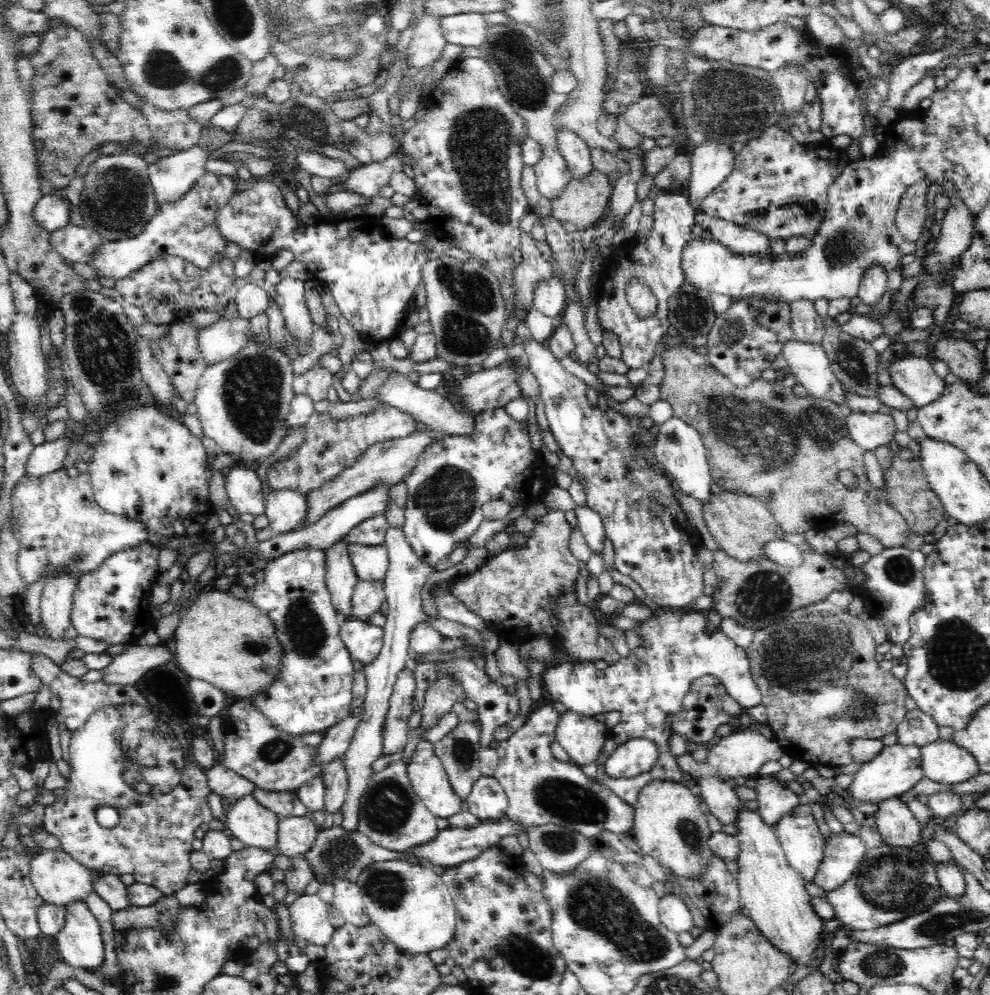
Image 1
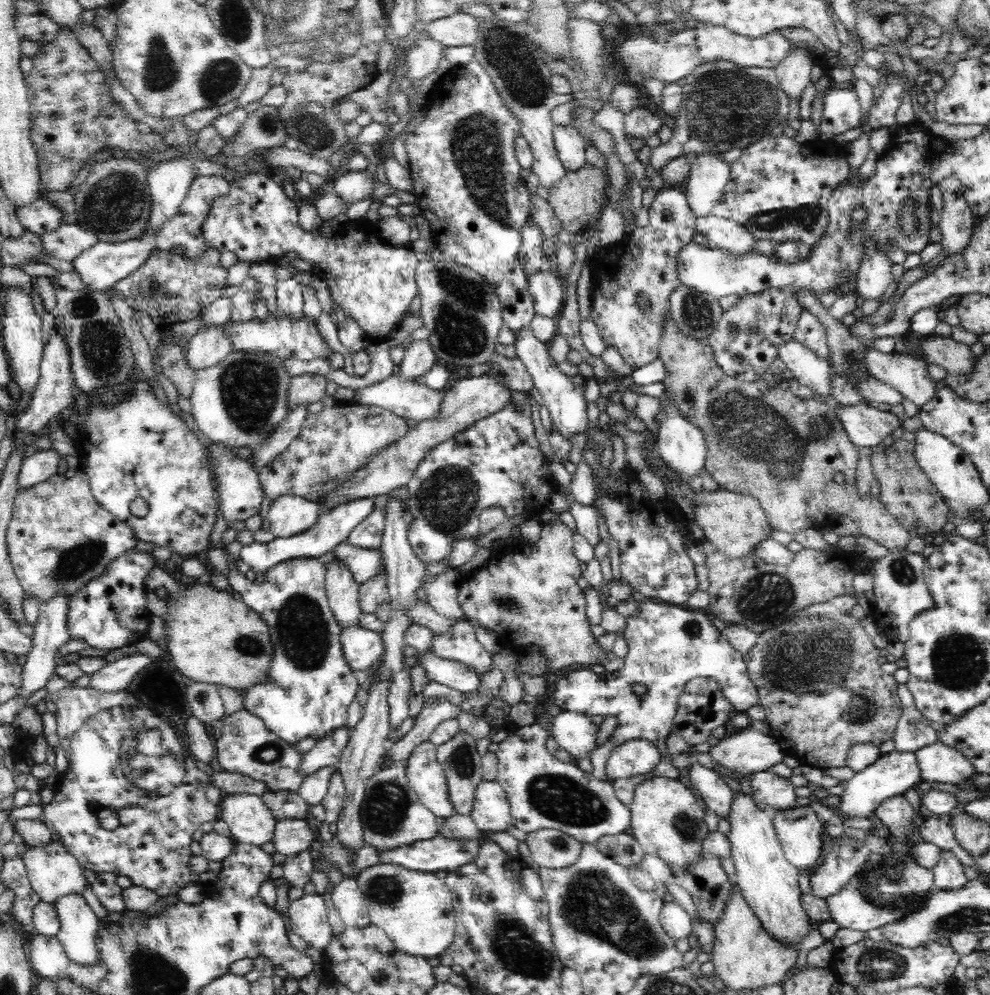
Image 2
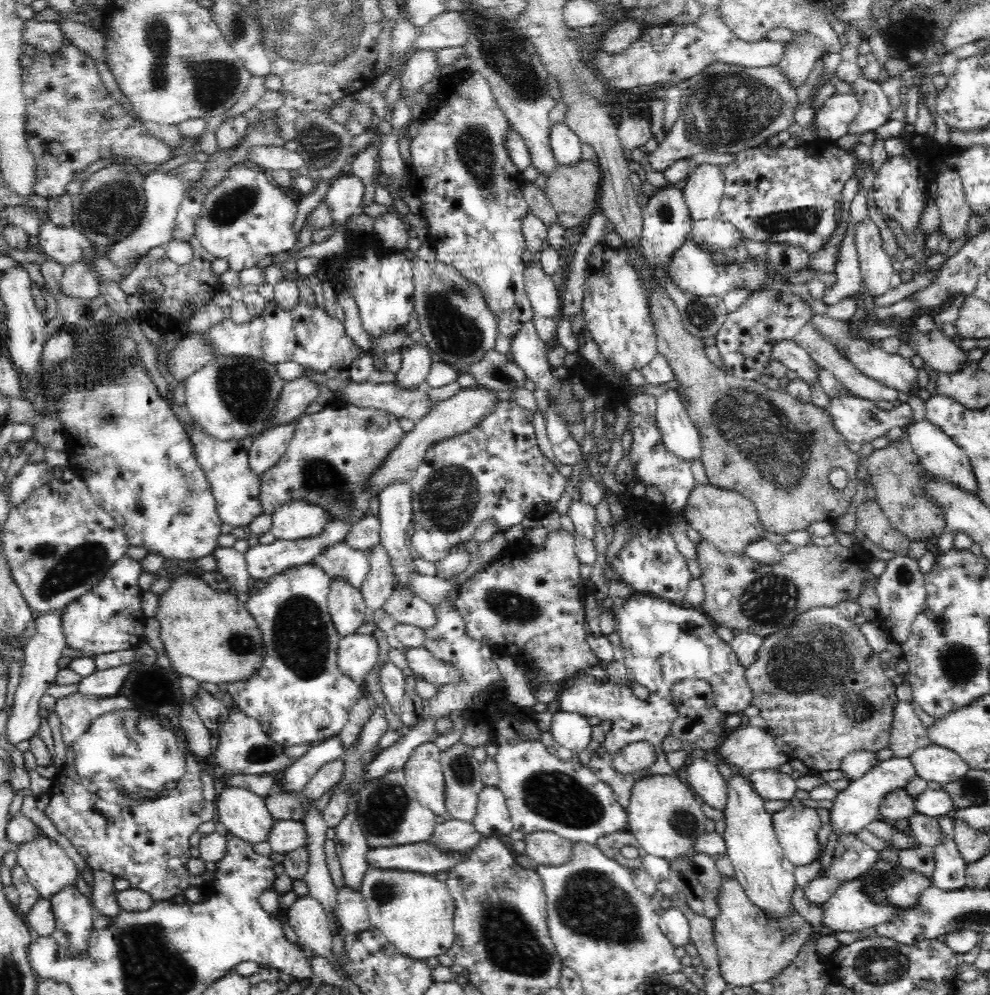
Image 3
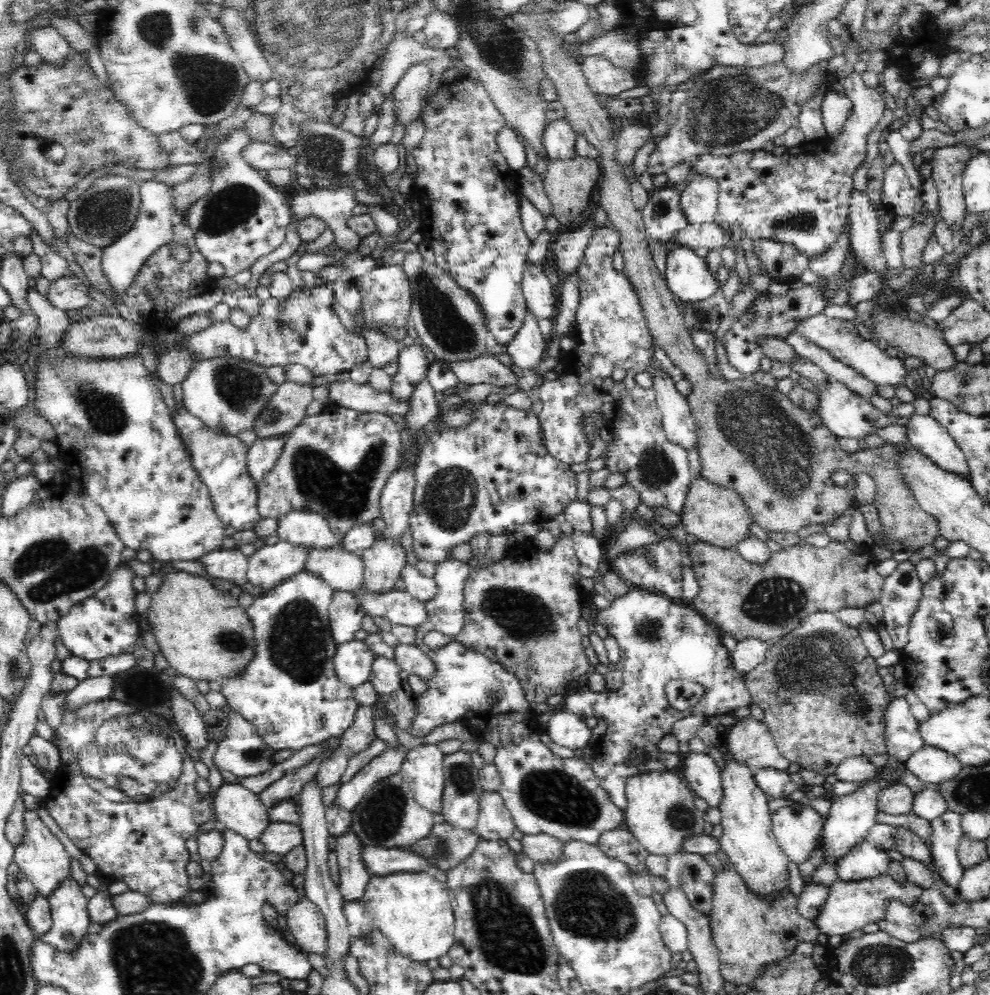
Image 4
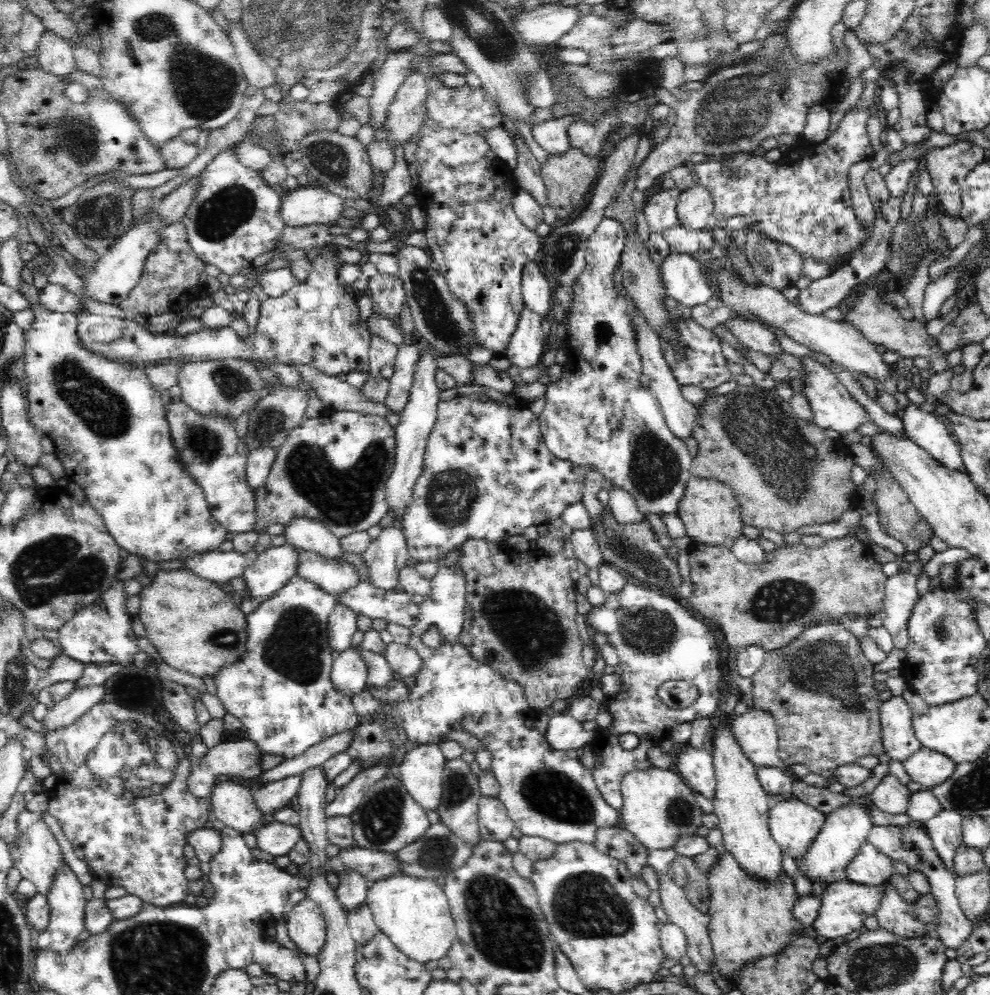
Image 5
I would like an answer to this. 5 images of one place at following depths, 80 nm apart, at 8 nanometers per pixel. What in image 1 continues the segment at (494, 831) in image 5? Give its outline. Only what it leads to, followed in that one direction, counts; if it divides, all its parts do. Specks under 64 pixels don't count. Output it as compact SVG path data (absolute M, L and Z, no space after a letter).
M480 775L468 796L466 804L480 821L493 823L507 814L509 800L498 779Z

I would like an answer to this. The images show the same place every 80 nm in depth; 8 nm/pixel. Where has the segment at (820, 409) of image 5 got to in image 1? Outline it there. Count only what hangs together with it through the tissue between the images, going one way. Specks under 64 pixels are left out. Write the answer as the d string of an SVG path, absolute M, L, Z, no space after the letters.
M850 411L848 412L845 424L847 425L847 431L851 435L851 440L864 451L875 451L880 446L889 446L897 432L892 416L880 414L880 412L864 413Z

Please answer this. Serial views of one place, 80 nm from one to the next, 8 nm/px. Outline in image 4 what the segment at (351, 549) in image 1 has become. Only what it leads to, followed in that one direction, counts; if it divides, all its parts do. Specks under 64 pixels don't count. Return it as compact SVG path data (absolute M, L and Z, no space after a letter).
M342 544L329 549L311 549L307 553L303 570L326 581L333 591L357 591L364 582L364 561L360 554L346 550Z

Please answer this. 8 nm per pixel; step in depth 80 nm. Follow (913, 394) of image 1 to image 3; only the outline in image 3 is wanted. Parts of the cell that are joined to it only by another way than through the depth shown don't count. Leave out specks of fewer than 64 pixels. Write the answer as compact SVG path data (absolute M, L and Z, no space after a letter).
M814 314L811 316L812 325L816 331L820 331L824 335L826 341L834 345L836 351L848 360L850 365L853 365L859 372L865 376L884 384L885 386L895 388L900 392L906 393L909 396L915 394L918 398L926 401L932 396L931 392L927 390L921 391L918 385L918 368L912 364L910 359L903 358L900 354L886 353L880 346L870 345L869 341L864 339L856 339L848 333L849 321L838 321L826 315Z

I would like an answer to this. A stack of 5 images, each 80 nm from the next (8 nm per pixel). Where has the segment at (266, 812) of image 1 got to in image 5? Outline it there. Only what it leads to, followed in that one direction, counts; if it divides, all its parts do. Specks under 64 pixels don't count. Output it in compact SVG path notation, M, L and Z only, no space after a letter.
M231 780L216 783L209 796L213 820L222 820L226 827L242 834L256 833L268 816L262 815L251 789Z

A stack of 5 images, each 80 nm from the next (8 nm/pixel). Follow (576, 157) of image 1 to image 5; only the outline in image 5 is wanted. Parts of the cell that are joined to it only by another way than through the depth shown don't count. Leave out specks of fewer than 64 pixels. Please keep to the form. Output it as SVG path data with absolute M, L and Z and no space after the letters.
M565 115L557 119L539 122L532 126L532 135L549 155L563 153L571 147L568 126L575 121L576 118L573 115Z

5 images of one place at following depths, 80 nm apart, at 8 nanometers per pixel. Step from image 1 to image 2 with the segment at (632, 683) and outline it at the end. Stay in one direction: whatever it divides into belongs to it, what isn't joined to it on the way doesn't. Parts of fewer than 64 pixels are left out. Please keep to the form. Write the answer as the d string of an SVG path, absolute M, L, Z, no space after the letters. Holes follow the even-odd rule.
M644 600L640 604L640 612L630 616L626 620L626 628L624 628L624 638L628 642L628 656L623 658L622 666L619 671L614 671L612 674L608 672L596 674L592 670L576 669L574 672L567 672L564 675L556 676L556 688L551 694L552 704L556 704L562 711L583 714L586 716L616 716L618 724L608 740L598 745L591 752L591 762L593 765L593 775L598 780L610 781L614 787L616 796L627 807L633 800L634 790L638 784L644 780L650 780L654 777L666 777L674 780L680 776L679 768L672 763L672 755L668 752L667 738L671 735L672 720L677 713L678 696L682 694L684 686L688 680L698 677L710 677L718 681L722 693L726 700L732 703L732 707L736 713L746 713L746 710L751 706L758 704L758 689L754 687L752 679L747 673L747 662L744 656L732 646L731 642L726 638L723 632L716 630L714 624L710 622L708 614L704 614L704 610L684 610L684 606L670 606L662 602L650 602ZM633 684L644 684L646 693L640 697L632 690ZM644 739L653 742L660 751L660 762L646 774L636 774L630 779L607 777L605 766L610 758L611 752L629 740Z

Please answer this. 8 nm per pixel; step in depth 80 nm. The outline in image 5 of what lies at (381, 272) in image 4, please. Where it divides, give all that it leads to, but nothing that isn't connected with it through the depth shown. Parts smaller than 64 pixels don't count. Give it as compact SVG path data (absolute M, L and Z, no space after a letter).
M378 272L368 280L372 310L382 317L396 318L406 302L406 289L399 275Z

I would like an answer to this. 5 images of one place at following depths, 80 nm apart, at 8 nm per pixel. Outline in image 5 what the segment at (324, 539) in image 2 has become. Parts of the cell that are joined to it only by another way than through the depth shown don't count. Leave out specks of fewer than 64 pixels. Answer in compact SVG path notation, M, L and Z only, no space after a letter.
M288 543L281 546L272 545L246 567L243 578L255 608L263 600L274 596L278 589L295 575L297 564L295 550L295 546Z

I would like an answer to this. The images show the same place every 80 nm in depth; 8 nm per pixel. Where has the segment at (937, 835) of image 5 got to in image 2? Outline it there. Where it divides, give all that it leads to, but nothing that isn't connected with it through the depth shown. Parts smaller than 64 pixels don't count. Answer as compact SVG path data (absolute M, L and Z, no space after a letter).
M943 850L940 861L933 868L934 883L938 890L958 891L969 879L965 876L965 867L950 850Z

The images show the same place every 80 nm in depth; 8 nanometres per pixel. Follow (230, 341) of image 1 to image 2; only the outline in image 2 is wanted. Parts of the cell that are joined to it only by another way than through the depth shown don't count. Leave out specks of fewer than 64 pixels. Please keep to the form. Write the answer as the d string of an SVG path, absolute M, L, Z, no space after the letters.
M222 325L202 327L186 340L186 361L193 370L211 368L232 352Z

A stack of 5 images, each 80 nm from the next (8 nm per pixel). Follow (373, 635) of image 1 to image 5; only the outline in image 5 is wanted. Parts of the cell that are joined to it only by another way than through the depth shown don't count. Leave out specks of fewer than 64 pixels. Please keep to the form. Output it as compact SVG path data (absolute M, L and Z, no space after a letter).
M354 646L334 658L330 679L334 687L352 698L367 686L367 666Z

